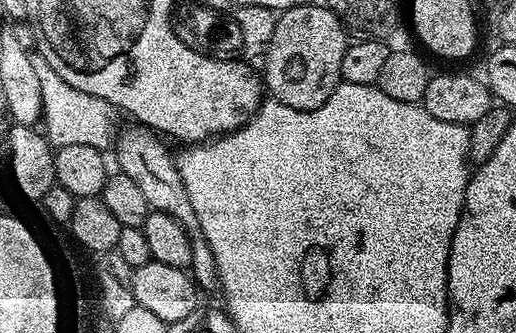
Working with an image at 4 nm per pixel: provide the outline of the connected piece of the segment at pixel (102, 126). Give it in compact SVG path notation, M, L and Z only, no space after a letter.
M40 54L31 55L32 65L40 78L40 88L44 100L44 125L49 139L58 146L92 146L103 150L109 149L110 135L114 132L115 105L104 98L96 98L92 94L84 94L84 90L76 90L48 66L48 62Z

